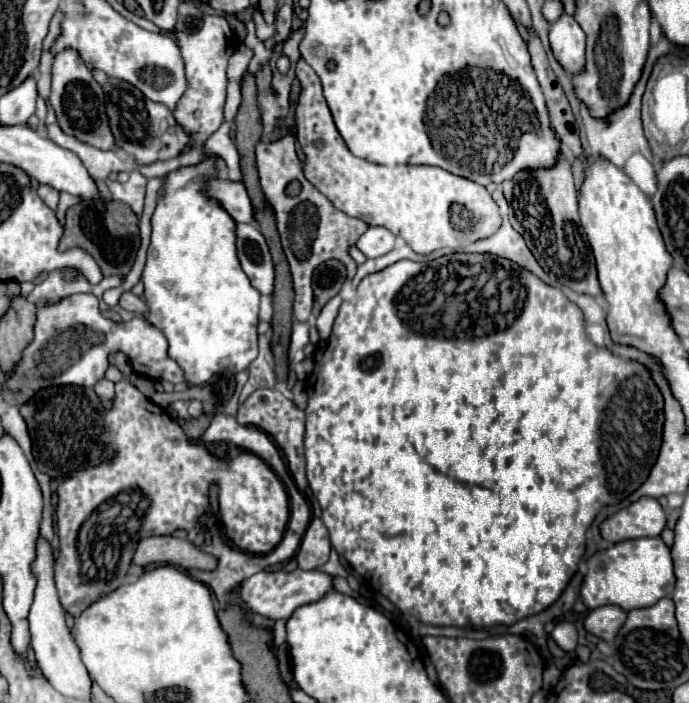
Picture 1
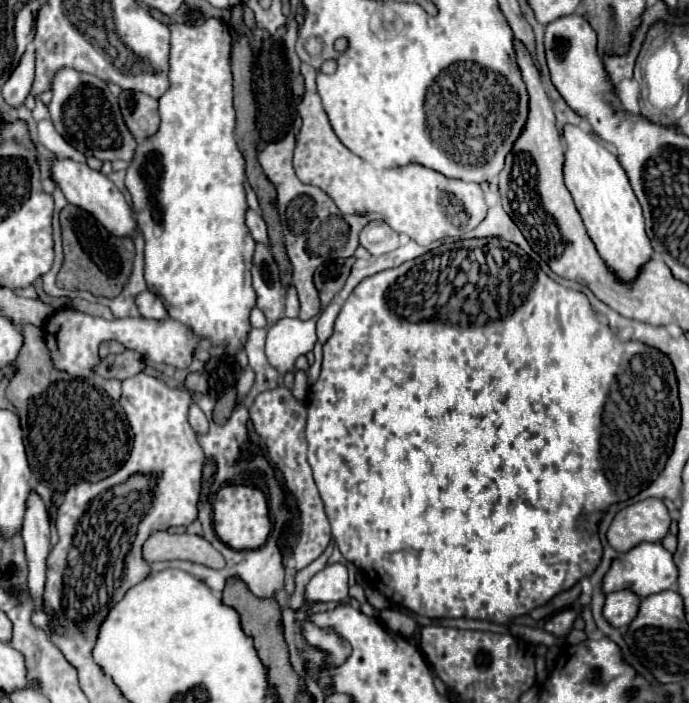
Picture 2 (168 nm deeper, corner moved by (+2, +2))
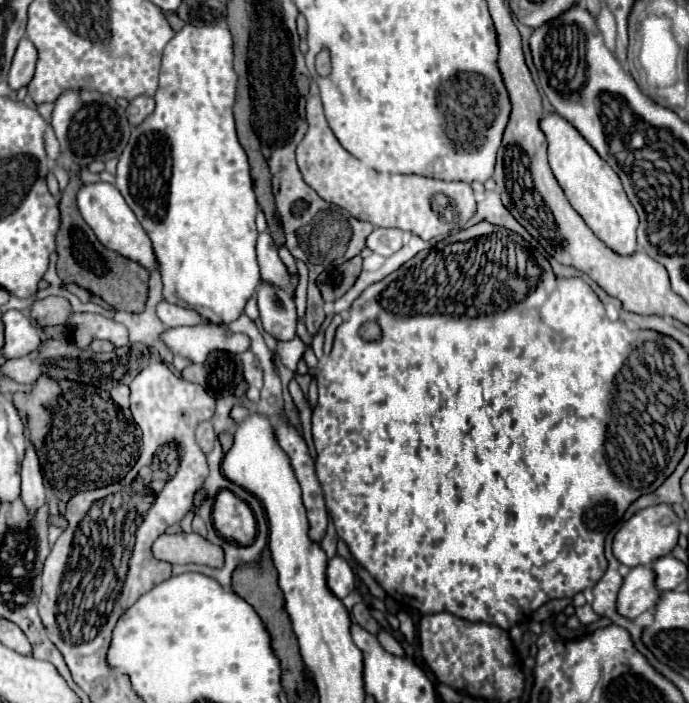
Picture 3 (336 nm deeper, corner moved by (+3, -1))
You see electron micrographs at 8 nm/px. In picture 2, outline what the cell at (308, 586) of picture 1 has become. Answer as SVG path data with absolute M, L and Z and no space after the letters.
M329 564L321 572L317 572L305 590L307 602L339 602L347 600L347 566L345 564Z

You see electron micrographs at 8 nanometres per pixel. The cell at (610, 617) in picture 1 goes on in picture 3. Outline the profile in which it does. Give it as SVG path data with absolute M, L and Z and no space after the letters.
M648 565L632 567L624 577L624 583L618 591L616 609L626 619L636 619L640 613L656 605L660 591L652 587L652 569Z

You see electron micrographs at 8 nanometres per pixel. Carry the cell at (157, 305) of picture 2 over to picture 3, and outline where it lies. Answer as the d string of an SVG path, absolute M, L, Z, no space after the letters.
M160 301L156 305L156 315L164 323L164 327L180 327L180 325L202 323L202 317L196 315L196 311L184 309L180 305L172 305L172 303L166 303L166 301Z

